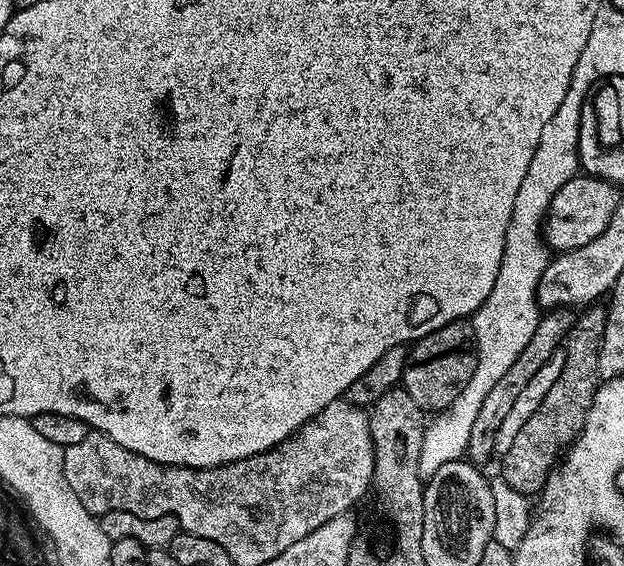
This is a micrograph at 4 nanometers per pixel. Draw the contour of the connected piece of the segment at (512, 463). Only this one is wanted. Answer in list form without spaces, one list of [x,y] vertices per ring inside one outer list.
[[[600,305],[585,306],[575,316],[574,326],[569,329],[568,338],[562,344],[562,374],[558,376],[558,381],[554,381],[550,393],[546,393],[546,401],[538,405],[534,417],[522,425],[518,437],[514,437],[514,445],[510,445],[510,449],[499,460],[499,474],[518,493],[527,497],[539,496],[548,476],[586,425],[586,413],[590,413],[590,405],[602,382],[598,373],[598,353],[607,320],[608,312]]]

